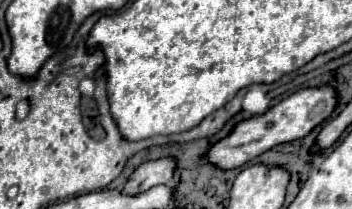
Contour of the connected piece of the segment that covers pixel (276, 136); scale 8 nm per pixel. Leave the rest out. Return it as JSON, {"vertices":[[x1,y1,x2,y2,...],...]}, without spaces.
{"vertices":[[322,86,322,88,304,88,294,92,292,96,284,98,282,102,278,102,276,106,272,106,268,112,264,112,262,116,254,116,248,120,238,122,230,134,222,140,218,140,216,144,212,144,206,152,206,160,210,160,210,164,214,164,216,168,222,170,232,170,232,168,240,168,248,162,252,162,254,158,258,158,260,154,264,154,266,150,284,144,284,142,292,142,298,138,304,138,308,132,312,132,324,118,328,118,332,114,336,106,336,94,330,86]]}

